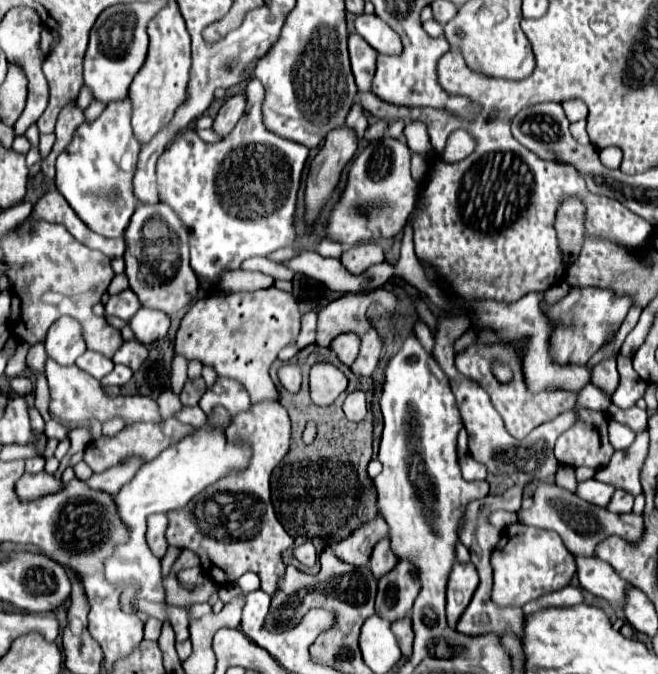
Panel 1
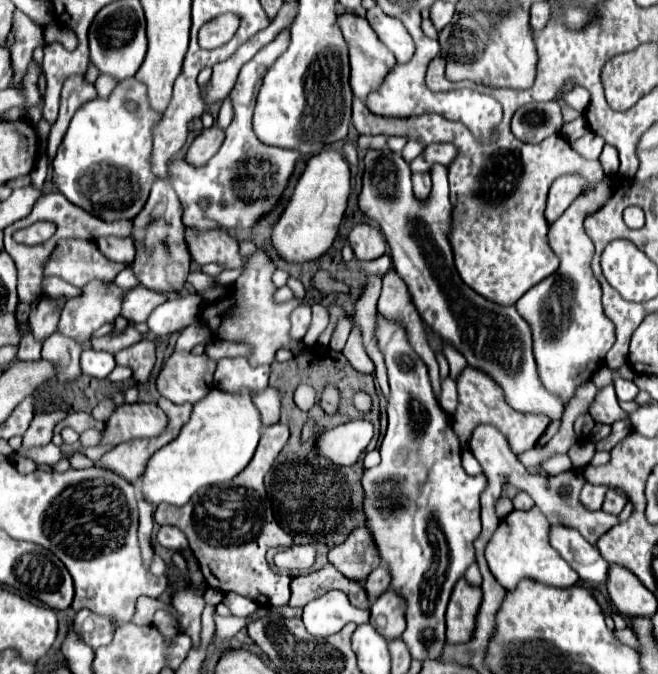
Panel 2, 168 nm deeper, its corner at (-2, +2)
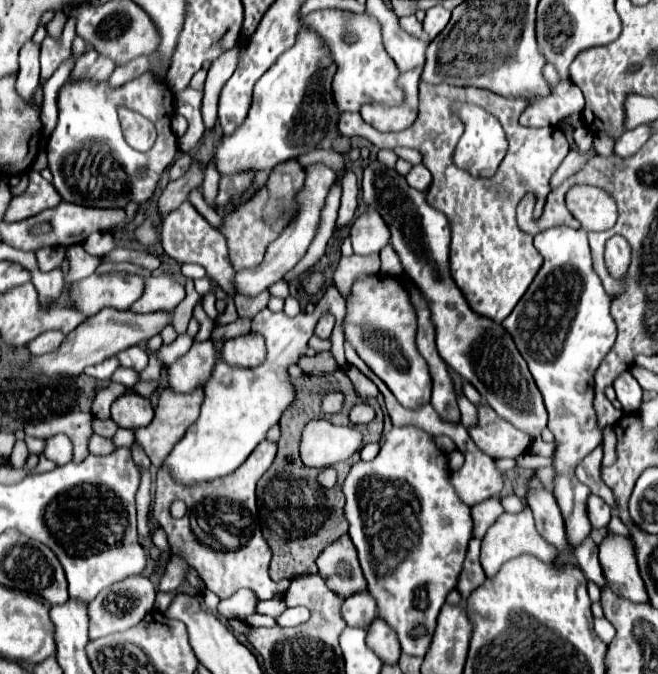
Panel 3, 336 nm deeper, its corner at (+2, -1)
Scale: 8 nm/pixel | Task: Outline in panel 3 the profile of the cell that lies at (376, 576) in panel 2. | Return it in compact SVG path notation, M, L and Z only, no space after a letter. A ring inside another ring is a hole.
M369 591L351 595L343 603L343 617L349 627L367 629L369 623L377 617L377 603Z

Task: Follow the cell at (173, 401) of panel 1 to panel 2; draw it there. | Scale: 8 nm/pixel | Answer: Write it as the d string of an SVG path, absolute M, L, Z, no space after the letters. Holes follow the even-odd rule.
M141 340L139 344L134 344L116 353L115 360L118 365L131 366L133 378L137 382L147 383L156 361L155 343L151 340Z

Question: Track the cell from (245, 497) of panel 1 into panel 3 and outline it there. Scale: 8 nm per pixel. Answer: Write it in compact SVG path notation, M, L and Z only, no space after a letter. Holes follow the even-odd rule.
M263 439L249 459L233 473L211 483L201 483L183 489L163 471L157 473L157 491L153 501L151 517L169 535L171 551L179 553L203 579L205 587L213 591L219 599L227 599L239 589L251 589L261 601L283 595L291 581L271 581L267 567L271 561L271 547L261 535L261 523L257 513L255 485L261 475L269 469L277 453L277 443ZM183 499L187 513L183 519L173 519L169 515L169 503Z

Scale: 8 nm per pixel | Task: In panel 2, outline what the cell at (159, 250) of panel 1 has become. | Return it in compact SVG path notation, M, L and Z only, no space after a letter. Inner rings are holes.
M167 174L153 184L145 208L133 220L135 226L133 226L131 238L135 240L135 248L137 248L133 272L143 286L165 292L165 294L181 292L189 274L191 256L185 244L185 232L183 232L185 226L181 222L181 214L183 214L181 202L171 186L171 176Z

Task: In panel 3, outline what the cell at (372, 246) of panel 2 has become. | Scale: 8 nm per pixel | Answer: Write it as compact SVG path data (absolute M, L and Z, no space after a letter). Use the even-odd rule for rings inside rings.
M367 211L351 225L351 243L357 255L379 253L389 243L389 229L377 211Z

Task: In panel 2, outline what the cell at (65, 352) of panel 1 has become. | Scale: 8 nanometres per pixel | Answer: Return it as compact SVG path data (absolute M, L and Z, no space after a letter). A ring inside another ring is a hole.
M91 280L87 286L83 286L79 296L65 302L59 332L81 342L89 340L91 332L103 324L113 324L121 312L123 296L125 290L121 290L115 282L103 284L99 280Z

